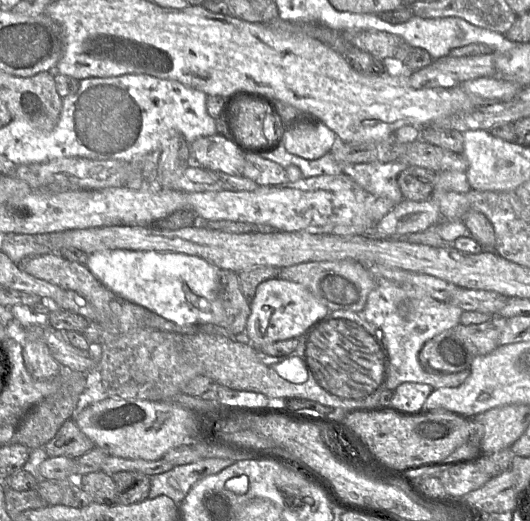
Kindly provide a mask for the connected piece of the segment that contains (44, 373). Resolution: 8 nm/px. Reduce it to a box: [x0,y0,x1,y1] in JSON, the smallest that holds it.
[23,340,60,380]

